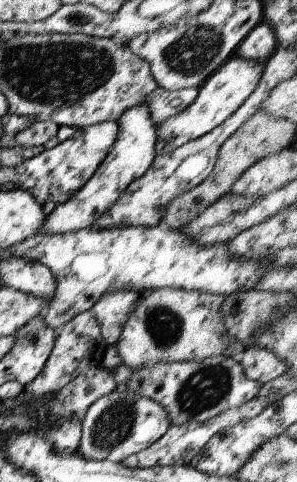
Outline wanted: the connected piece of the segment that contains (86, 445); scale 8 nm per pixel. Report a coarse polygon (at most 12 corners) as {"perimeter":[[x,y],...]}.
{"perimeter":[[118,387],[85,413],[79,453],[120,464],[172,425]]}

